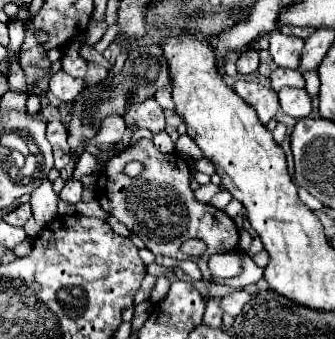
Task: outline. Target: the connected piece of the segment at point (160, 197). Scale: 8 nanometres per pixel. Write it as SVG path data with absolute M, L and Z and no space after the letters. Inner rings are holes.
M149 139L137 141L133 147L121 153L115 153L107 161L105 169L99 175L95 197L109 215L115 215L129 231L137 233L151 253L173 257L173 259L195 261L201 267L201 275L205 281L211 279L211 273L207 269L209 257L213 253L235 251L239 245L239 231L233 219L221 209L199 203L195 199L189 187L187 161L173 153L161 153ZM129 161L141 161L145 165L145 171L139 177L123 175L123 167ZM187 239L201 239L207 245L205 253L199 257L183 255L179 249Z

